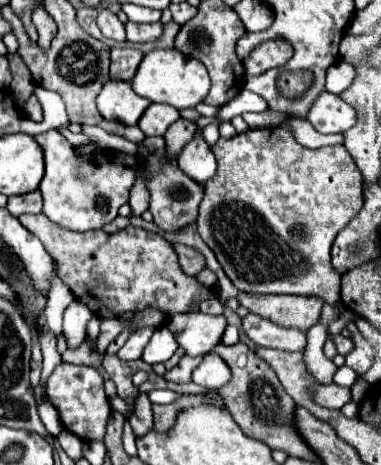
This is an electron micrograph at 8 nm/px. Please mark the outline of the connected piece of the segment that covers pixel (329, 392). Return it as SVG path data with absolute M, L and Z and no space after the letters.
M326 384L314 388L314 396L322 406L328 408L342 408L346 402L350 402L350 388L342 388L336 384Z

